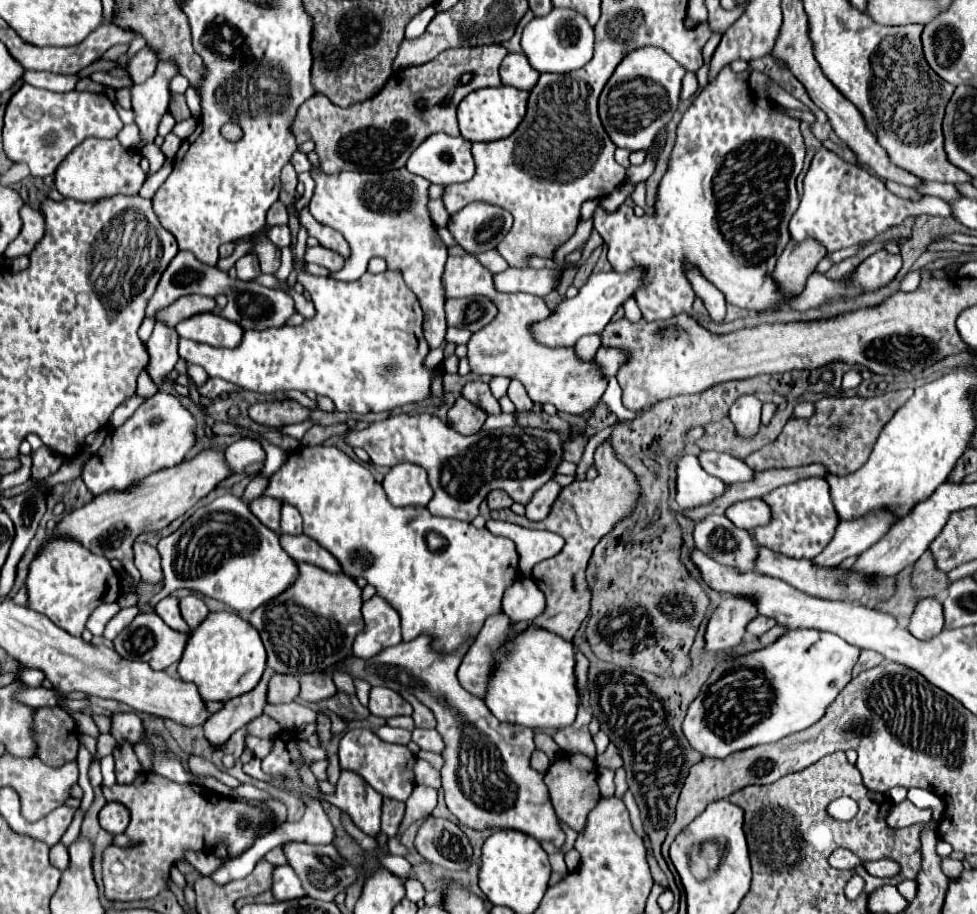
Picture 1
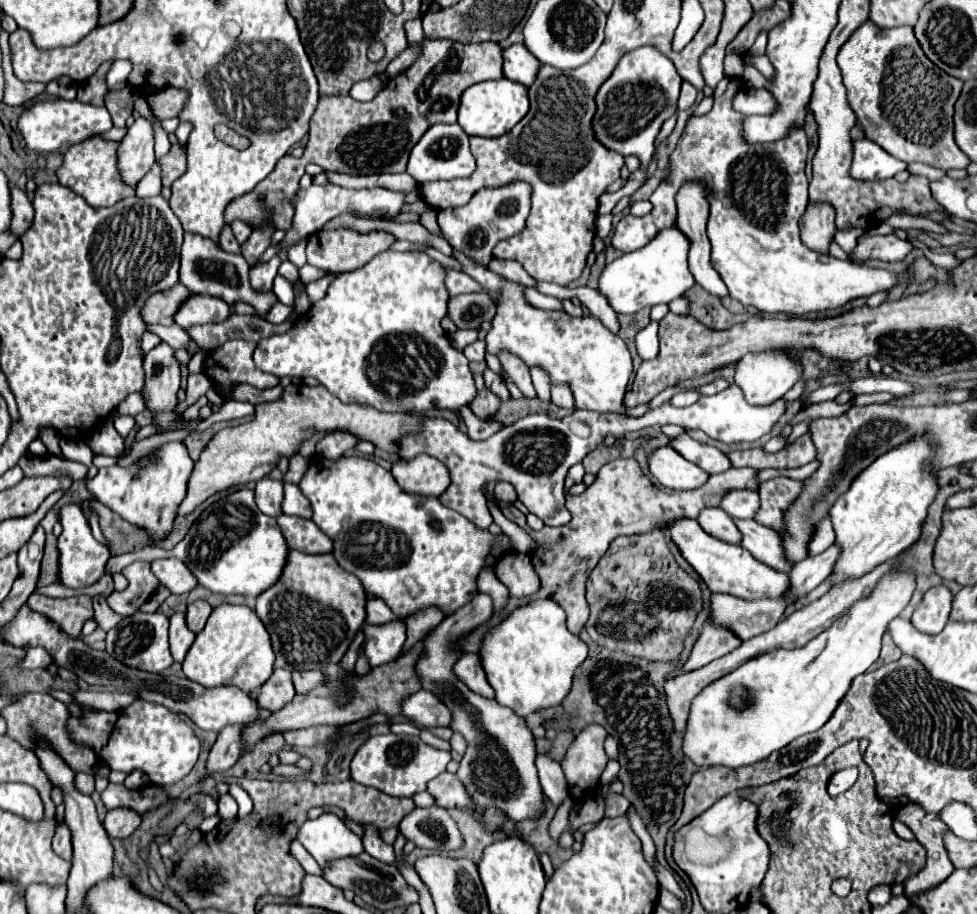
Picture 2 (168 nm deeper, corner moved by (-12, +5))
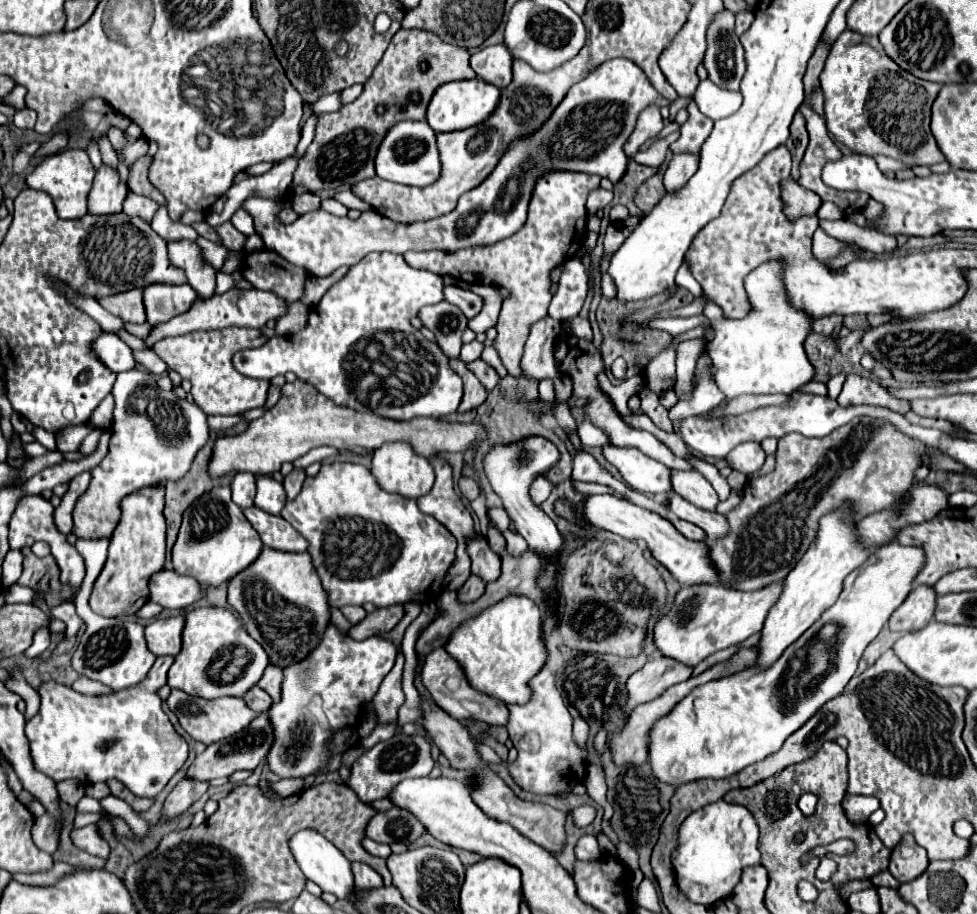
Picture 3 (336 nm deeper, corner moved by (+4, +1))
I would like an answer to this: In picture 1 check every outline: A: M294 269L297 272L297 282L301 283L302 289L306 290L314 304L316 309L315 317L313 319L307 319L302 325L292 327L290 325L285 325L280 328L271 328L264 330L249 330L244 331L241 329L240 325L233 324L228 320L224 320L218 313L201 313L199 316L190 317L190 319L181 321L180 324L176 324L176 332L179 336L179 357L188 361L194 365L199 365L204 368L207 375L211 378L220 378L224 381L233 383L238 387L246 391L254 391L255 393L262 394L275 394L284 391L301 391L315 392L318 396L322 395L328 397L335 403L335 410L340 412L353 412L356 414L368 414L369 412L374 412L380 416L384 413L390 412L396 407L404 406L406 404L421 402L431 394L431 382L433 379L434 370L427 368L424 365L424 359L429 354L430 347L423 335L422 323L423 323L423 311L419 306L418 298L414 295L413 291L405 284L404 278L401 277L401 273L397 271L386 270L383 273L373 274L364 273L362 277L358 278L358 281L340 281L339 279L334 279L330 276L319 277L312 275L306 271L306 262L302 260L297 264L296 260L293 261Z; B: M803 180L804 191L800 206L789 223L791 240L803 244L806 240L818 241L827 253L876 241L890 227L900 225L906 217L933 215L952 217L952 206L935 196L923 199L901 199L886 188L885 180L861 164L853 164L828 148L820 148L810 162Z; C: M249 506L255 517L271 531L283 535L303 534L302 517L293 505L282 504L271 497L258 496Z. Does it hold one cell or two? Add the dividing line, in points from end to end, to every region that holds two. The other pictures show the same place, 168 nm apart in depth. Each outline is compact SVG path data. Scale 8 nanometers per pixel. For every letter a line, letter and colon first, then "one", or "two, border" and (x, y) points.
A: two, border (244, 331), (242, 340), (233, 348), (211, 346), (188, 338), (179, 338)
B: one
C: two, border (282, 504), (280, 509), (281, 533)

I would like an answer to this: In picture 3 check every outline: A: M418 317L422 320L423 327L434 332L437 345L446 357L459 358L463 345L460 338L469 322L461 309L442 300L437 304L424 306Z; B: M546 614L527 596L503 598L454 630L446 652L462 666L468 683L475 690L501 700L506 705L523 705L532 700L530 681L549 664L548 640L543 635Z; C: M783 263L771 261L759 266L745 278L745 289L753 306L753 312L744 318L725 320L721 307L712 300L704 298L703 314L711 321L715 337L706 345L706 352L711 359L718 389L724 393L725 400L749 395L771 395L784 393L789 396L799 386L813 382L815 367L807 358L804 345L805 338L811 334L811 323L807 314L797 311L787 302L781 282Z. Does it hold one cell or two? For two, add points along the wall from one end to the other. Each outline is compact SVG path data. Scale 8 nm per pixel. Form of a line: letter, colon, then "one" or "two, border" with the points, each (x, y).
A: one
B: one
C: one

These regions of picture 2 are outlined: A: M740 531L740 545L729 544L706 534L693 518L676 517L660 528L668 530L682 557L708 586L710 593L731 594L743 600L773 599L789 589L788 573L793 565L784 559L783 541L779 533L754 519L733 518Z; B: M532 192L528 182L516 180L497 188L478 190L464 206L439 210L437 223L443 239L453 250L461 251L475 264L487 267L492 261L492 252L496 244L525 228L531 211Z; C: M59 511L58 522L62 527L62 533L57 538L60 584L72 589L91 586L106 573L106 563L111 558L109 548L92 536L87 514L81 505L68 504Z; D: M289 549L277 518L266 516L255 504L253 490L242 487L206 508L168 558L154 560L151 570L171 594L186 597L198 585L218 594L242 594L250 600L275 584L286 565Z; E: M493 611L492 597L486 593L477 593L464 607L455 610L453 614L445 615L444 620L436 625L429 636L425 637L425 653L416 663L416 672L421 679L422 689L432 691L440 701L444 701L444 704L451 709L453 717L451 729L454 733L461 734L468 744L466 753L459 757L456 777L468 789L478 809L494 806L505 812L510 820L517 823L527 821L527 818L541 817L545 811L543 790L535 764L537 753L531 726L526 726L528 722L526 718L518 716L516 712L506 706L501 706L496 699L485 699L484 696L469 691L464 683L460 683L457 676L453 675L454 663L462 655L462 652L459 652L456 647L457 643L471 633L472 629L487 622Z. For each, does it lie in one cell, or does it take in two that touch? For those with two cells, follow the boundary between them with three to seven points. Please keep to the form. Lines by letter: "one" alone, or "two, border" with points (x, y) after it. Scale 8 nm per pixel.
A: two, border (739, 546), (749, 551), (761, 563), (787, 573)
B: one
C: one
D: two, border (170, 557), (173, 556), (182, 561), (196, 578), (198, 584)
E: one

